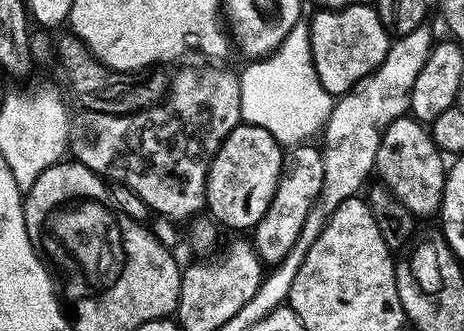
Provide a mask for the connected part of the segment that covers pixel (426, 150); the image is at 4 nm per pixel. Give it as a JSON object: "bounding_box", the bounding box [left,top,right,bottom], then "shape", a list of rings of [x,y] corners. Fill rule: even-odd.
{"bounding_box":[375,117,446,216],"shape":[[[415,117],[395,119],[378,145],[375,174],[380,174],[379,182],[391,191],[393,197],[402,201],[411,215],[435,216],[440,209],[444,196],[444,176],[446,159],[436,142],[433,141],[429,128]]]}

